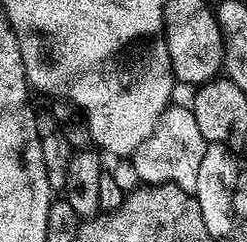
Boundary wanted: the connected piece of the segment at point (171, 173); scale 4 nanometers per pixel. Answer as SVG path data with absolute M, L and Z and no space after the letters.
M171 104L160 116L152 136L140 144L132 155L134 174L142 184L176 184L191 192L196 188L196 176L200 173L200 160L204 160L204 152L208 143L196 125L196 116L189 105Z

